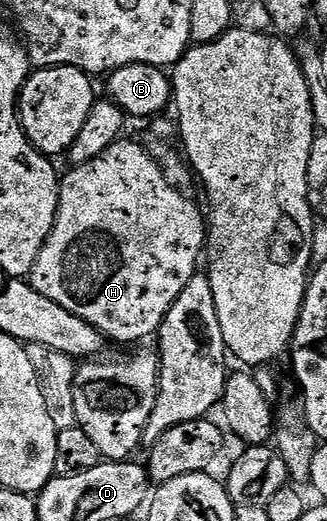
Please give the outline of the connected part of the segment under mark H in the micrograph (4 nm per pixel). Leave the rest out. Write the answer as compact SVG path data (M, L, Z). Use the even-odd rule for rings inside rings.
M119 140L112 146L106 148L96 159L80 165L73 165L72 171L66 173L60 180L60 207L56 213L56 223L50 232L50 236L44 241L42 252L34 264L30 275L30 284L42 296L54 300L54 304L62 304L66 312L74 312L74 316L82 316L86 324L90 324L104 335L105 339L116 342L140 342L143 338L148 338L159 331L160 325L164 323L166 312L180 297L180 293L188 284L197 277L196 265L201 265L202 255L206 250L208 241L208 227L206 225L206 214L203 209L196 207L196 202L192 198L187 198L176 186L168 183L168 178L164 175L164 170L139 146L136 142L126 142Z

